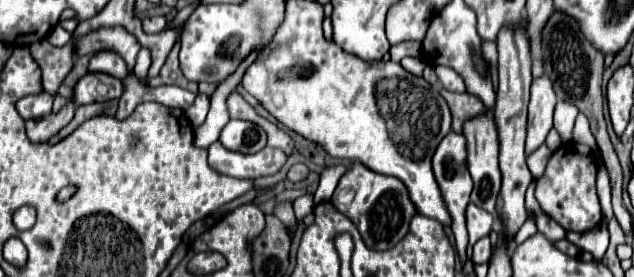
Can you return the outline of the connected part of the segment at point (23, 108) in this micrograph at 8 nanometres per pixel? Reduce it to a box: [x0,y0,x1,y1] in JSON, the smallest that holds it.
[18,91,53,120]

